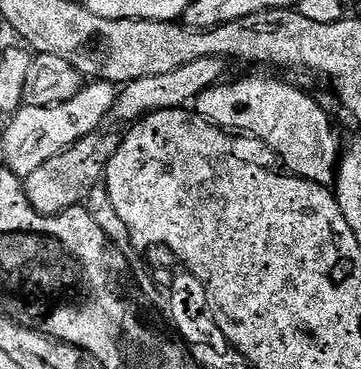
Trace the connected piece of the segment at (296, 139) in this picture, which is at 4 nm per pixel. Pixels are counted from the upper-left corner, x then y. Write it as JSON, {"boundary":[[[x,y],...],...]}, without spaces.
{"boundary":[[[244,77],[241,81],[232,81],[212,85],[202,95],[198,95],[194,102],[194,111],[200,117],[204,117],[212,125],[219,125],[225,131],[237,129],[240,133],[253,133],[256,137],[261,137],[274,152],[280,156],[280,161],[285,170],[291,176],[305,177],[308,181],[313,181],[325,187],[331,186],[336,180],[336,170],[338,168],[338,158],[342,153],[342,141],[336,138],[336,133],[332,130],[332,121],[328,118],[328,113],[311,97],[308,93],[303,93],[300,89],[295,89],[292,85],[287,85],[284,81],[267,81],[264,77]]]}

